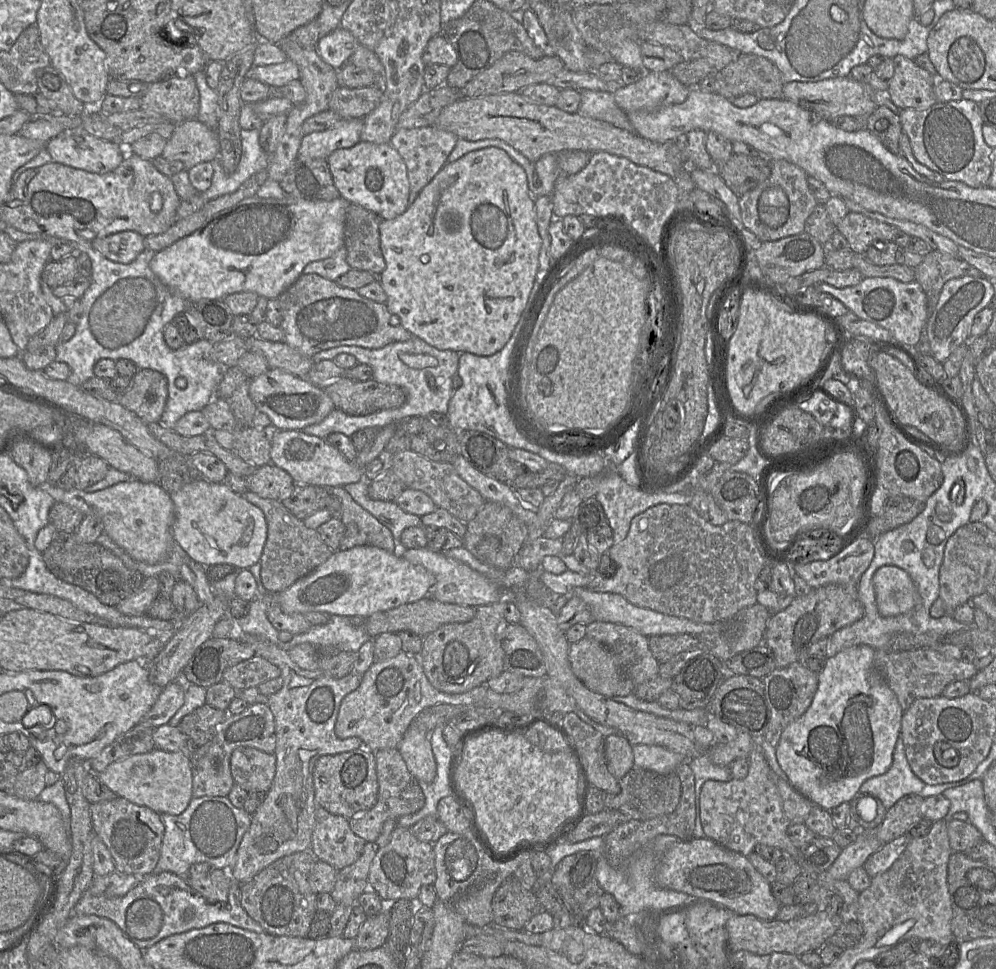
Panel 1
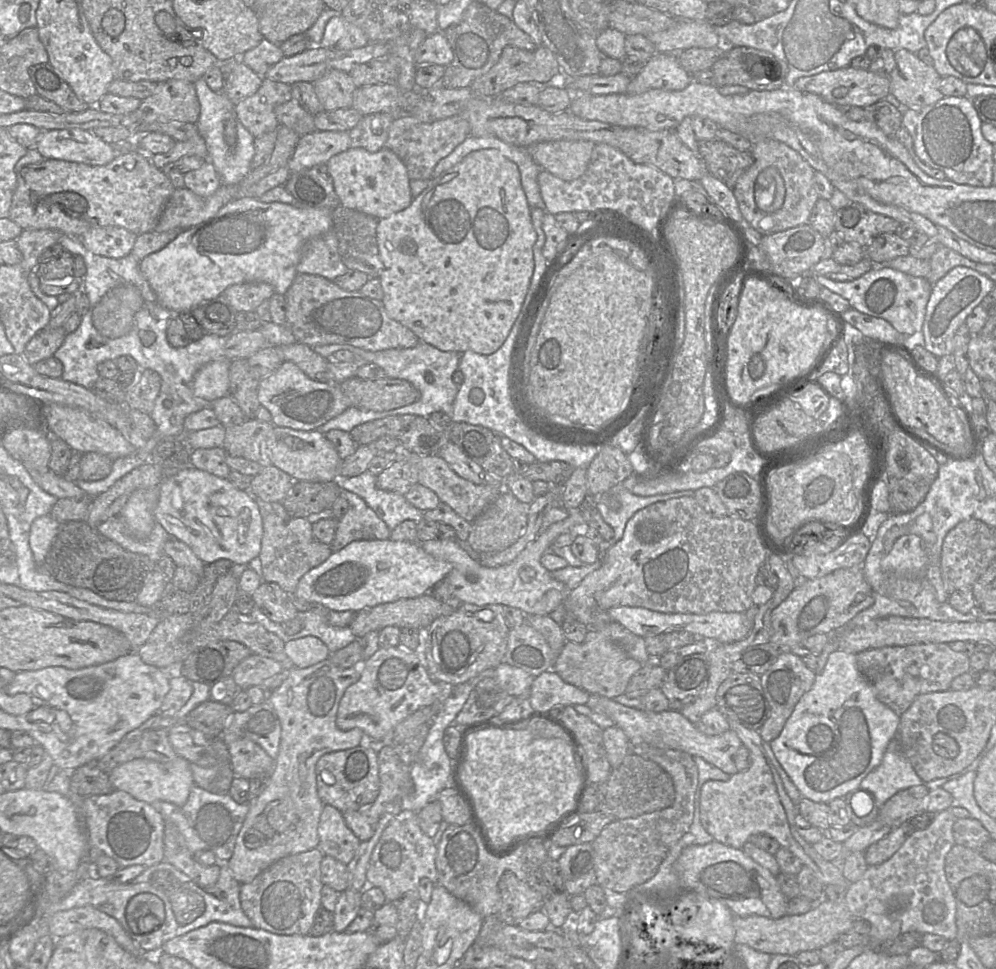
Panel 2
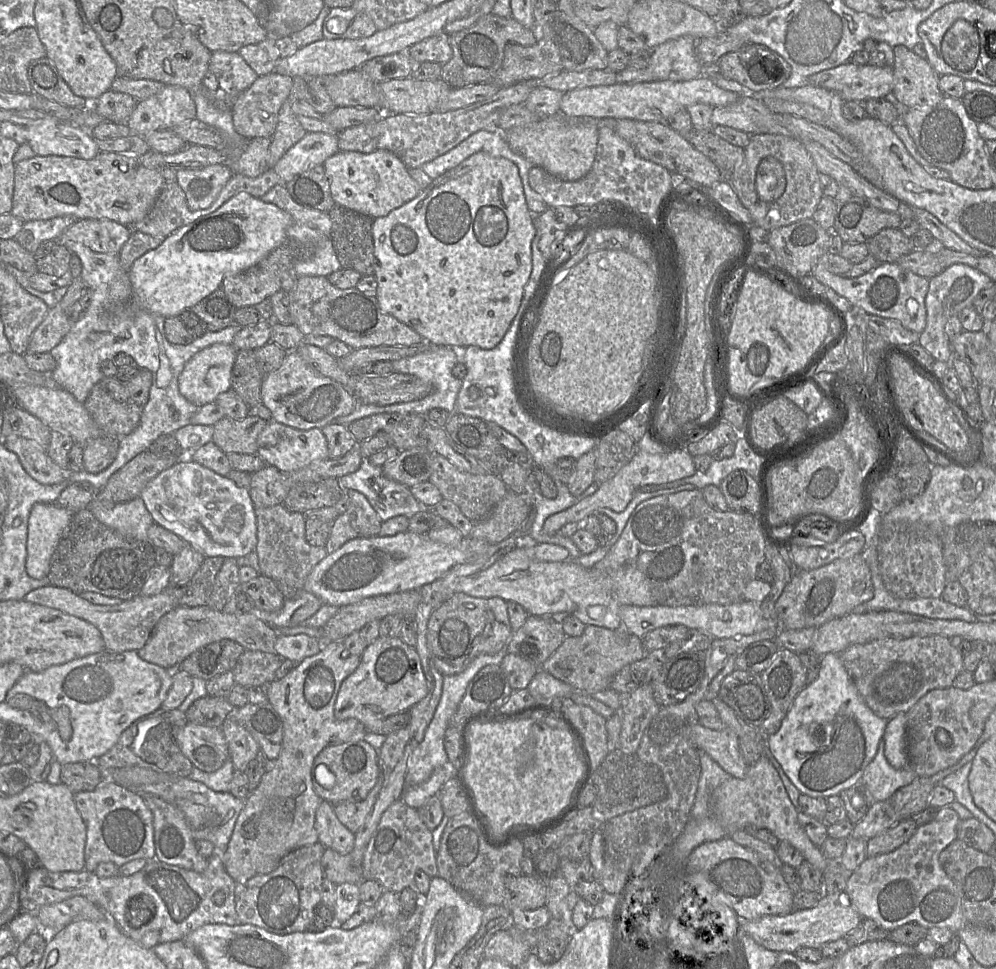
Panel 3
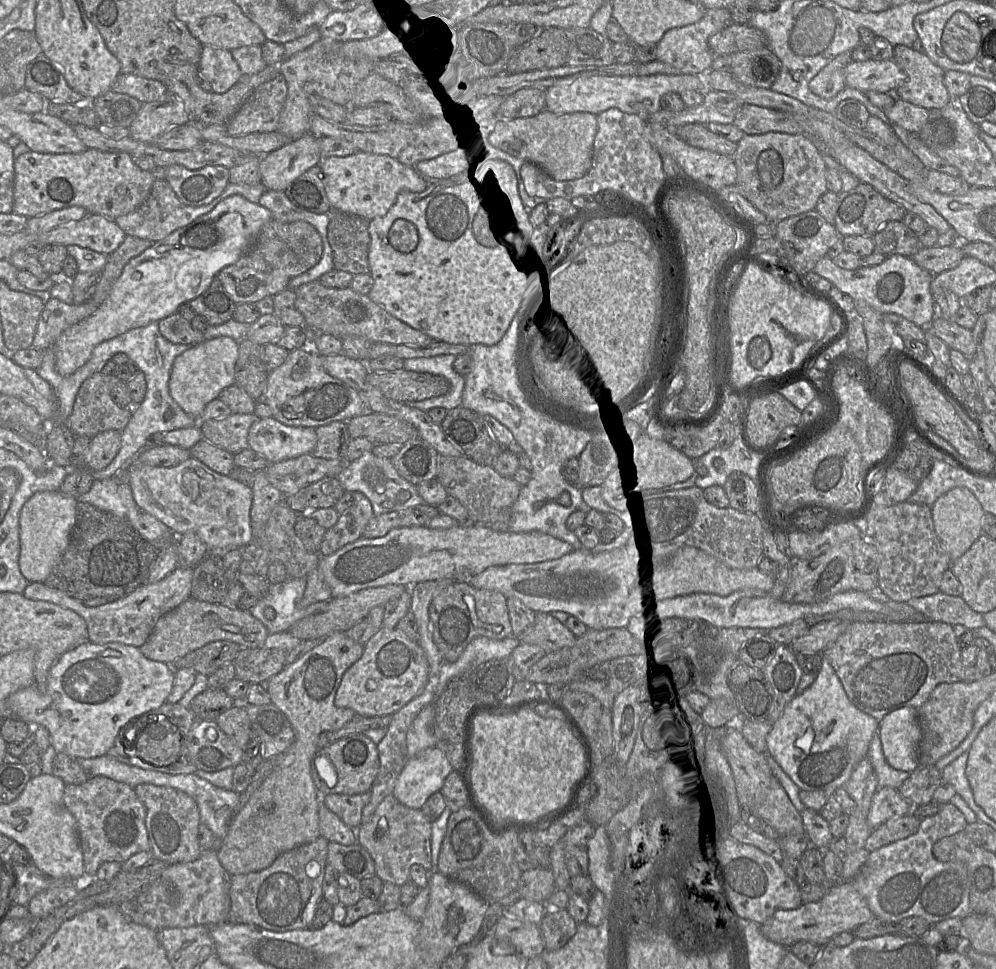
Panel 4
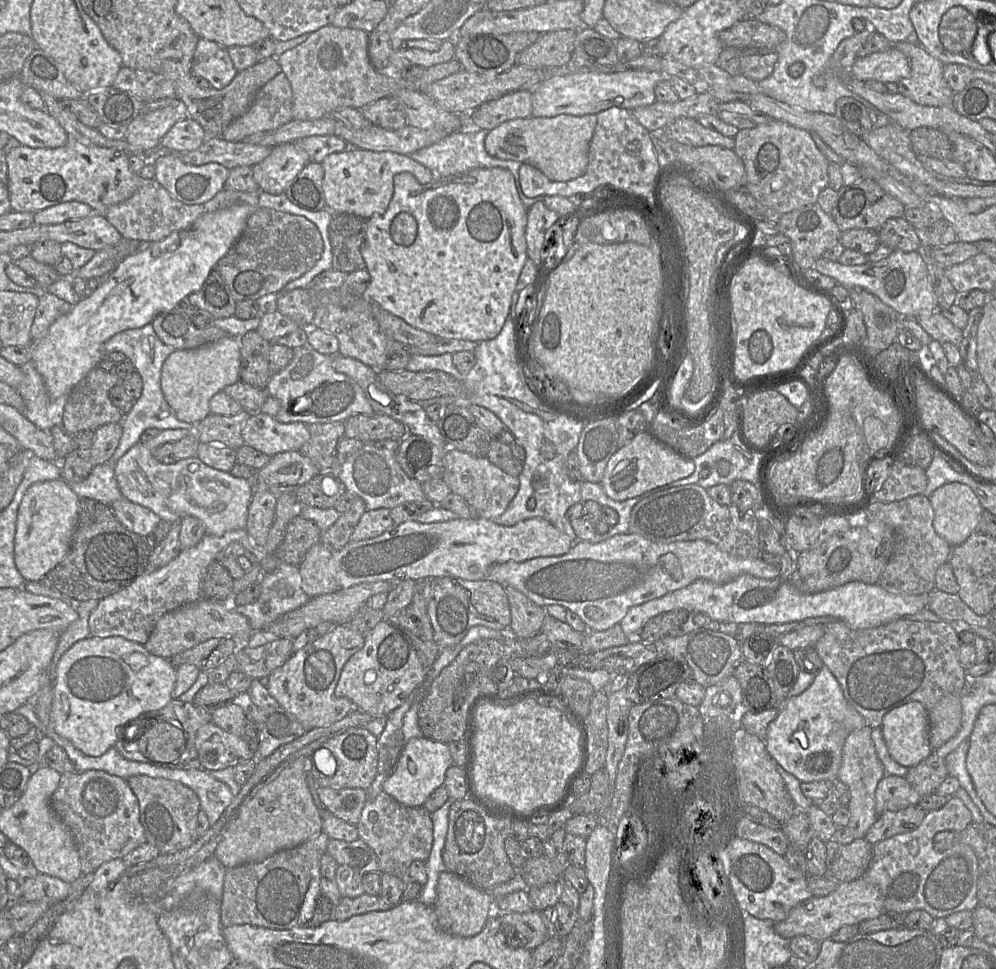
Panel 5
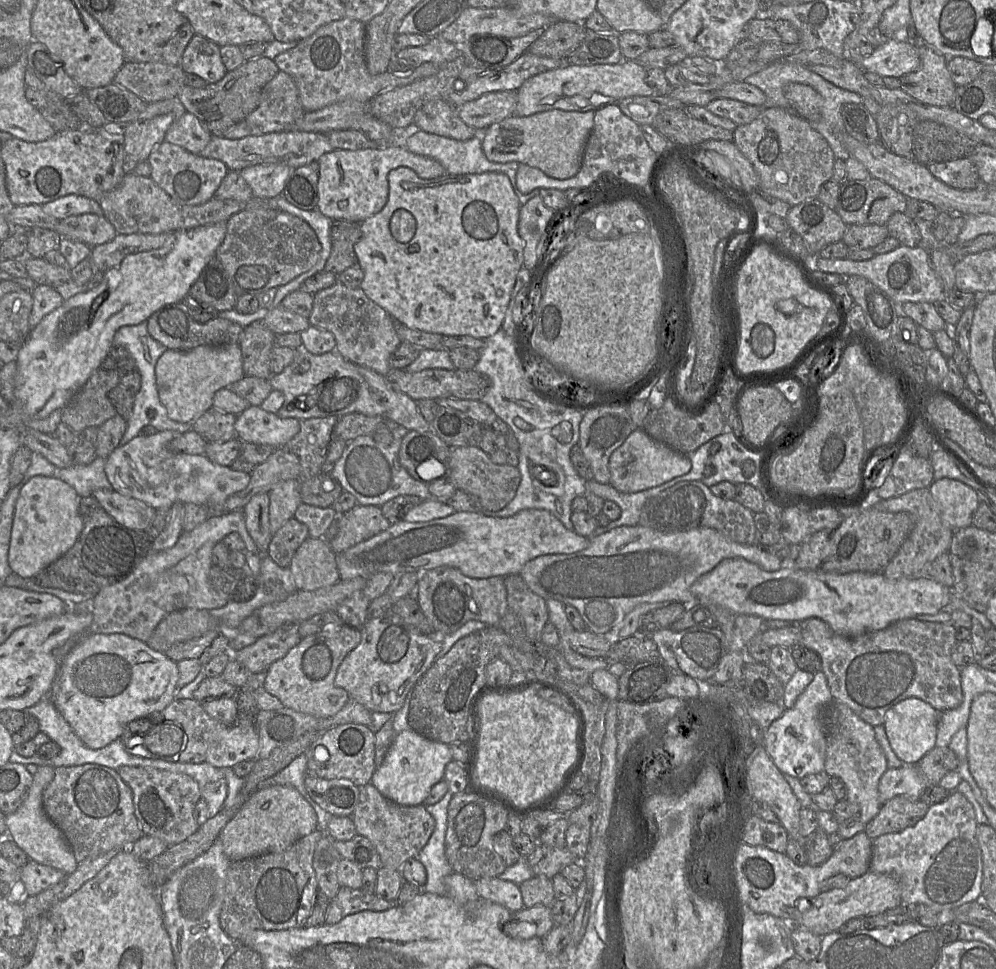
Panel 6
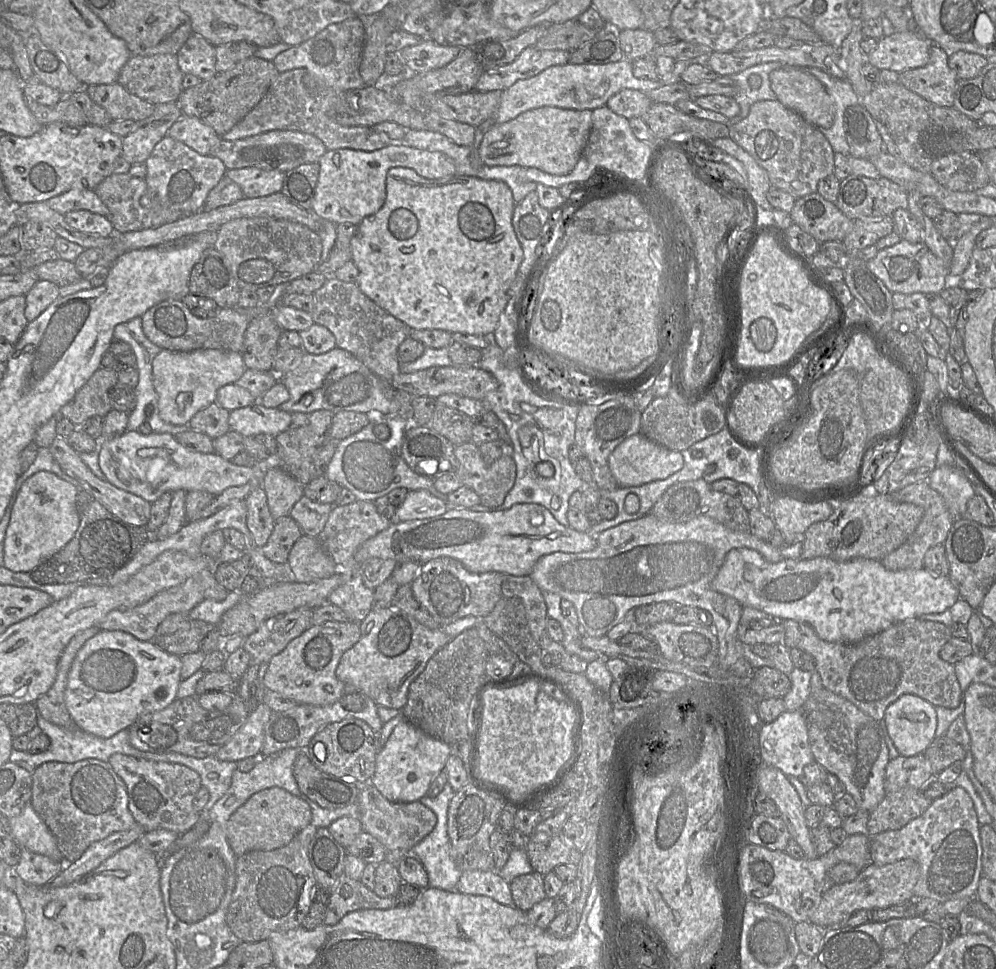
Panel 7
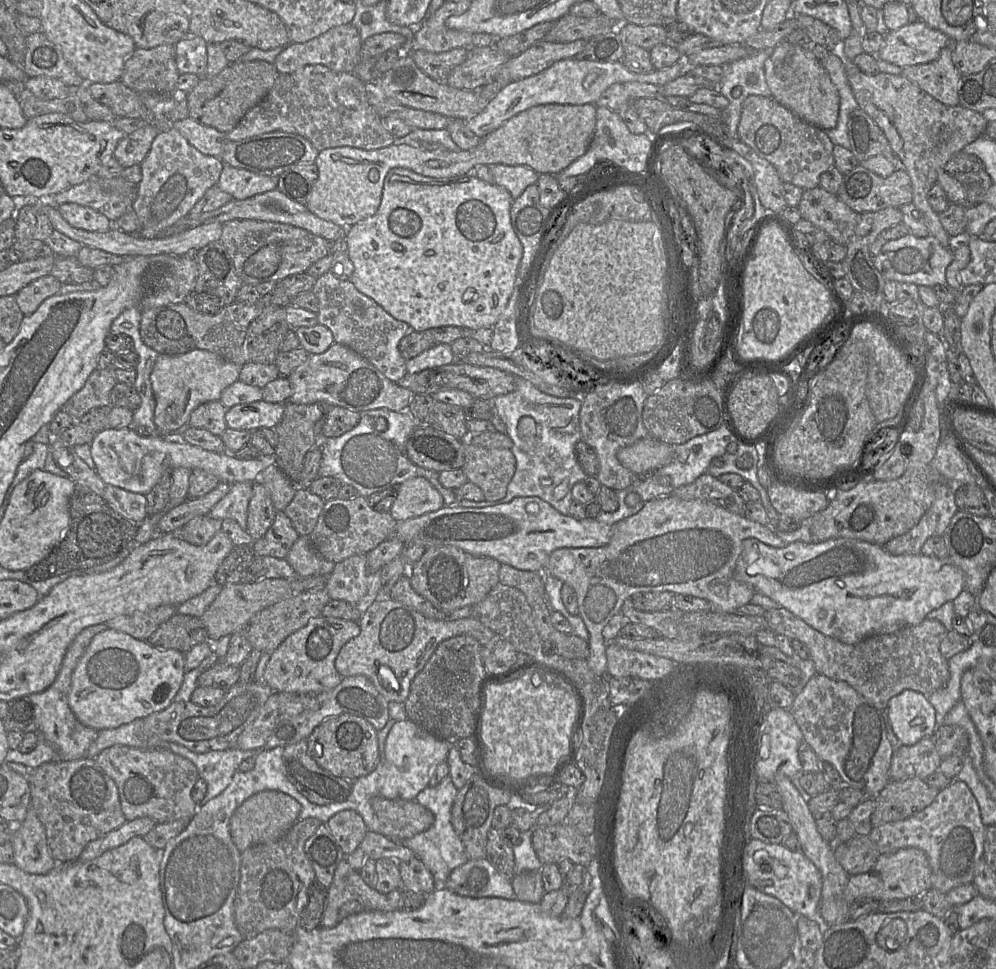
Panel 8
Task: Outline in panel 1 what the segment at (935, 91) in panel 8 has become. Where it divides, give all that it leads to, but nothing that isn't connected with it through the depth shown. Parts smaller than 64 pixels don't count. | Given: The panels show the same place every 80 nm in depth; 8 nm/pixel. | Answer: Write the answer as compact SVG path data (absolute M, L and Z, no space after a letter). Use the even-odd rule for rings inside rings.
M902 55L895 56L893 62L894 73L887 92L898 108L924 110L937 103L936 76Z

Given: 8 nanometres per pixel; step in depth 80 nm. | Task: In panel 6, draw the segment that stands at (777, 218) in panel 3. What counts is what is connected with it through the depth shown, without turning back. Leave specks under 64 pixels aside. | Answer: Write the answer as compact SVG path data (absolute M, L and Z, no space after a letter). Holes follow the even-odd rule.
M780 107L765 108L751 123L737 126L733 131L733 142L755 169L759 177L758 191L782 200L791 207L817 198L821 186L832 178L835 156L828 142L807 120L793 110Z

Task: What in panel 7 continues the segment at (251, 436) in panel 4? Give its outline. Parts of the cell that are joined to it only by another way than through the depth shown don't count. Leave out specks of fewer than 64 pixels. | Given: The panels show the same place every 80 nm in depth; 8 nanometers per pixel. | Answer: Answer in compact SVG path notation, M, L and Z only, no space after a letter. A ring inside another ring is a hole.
M257 402L251 406L230 411L230 430L244 437L266 433L277 436L288 429L291 414L280 408L267 408Z

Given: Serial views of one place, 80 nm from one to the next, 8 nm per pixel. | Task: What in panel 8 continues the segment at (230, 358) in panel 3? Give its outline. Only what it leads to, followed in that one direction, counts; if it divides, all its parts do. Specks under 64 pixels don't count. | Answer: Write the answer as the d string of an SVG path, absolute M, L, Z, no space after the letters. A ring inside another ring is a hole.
M193 350L182 355L160 354L151 373L155 397L154 423L159 436L168 436L188 425L192 411L199 405L218 401L222 392L239 380L242 366L226 361L206 350Z

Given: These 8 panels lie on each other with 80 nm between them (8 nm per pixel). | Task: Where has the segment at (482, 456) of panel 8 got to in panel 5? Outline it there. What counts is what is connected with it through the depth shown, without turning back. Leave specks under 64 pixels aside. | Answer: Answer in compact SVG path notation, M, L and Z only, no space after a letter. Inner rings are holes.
M447 449L444 456L442 480L451 493L462 497L476 517L493 521L501 516L517 494L519 478L507 474L494 465L488 457L476 457L457 449Z

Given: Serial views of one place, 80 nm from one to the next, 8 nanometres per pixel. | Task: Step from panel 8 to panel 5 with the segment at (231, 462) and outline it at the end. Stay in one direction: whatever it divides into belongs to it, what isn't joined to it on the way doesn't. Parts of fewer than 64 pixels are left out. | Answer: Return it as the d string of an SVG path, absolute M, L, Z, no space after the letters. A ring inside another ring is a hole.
M166 429L146 442L138 442L132 446L114 465L114 472L119 488L124 498L149 508L162 520L169 523L181 521L185 516L200 519L206 534L223 536L225 533L237 529L246 529L248 508L252 499L253 484L244 478L235 477L229 472L214 469L203 463L197 456L185 458L173 464L164 464L154 457L154 451L161 445L175 442L188 436L191 432L186 429Z

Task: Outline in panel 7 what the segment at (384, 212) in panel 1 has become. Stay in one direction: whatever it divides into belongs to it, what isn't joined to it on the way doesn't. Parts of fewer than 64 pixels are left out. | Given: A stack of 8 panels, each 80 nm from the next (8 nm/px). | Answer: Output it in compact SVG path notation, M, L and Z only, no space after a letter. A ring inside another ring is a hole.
M391 142L387 146L375 151L361 151L349 148L327 150L319 160L320 171L312 203L312 211L322 220L334 224L350 223L359 225L368 216L377 213L386 200L386 177L389 169L394 167L411 168L416 173L427 179L441 179L453 177L456 174L454 161L441 152L431 152L413 148L404 142Z

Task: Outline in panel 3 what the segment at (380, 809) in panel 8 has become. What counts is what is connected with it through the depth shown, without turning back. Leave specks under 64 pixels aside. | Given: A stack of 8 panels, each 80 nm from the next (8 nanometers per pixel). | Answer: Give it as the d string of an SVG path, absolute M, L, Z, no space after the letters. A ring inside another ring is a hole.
M399 799L385 810L367 845L363 857L363 877L365 880L379 882L384 891L400 894L404 888L414 886L414 876L419 870L430 878L438 875L432 831L422 822L417 810Z

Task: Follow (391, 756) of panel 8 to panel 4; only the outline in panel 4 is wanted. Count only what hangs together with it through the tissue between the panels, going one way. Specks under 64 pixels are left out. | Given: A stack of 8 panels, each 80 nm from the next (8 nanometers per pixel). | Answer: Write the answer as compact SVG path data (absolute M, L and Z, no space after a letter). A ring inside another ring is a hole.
M441 748L426 749L408 758L395 782L392 796L411 809L421 810L432 794L441 792L446 777L452 771Z

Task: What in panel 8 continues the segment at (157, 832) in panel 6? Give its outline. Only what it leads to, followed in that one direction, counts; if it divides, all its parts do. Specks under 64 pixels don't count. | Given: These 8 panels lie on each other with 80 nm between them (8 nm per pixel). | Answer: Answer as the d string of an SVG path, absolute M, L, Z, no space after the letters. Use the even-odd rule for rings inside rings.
M114 745L104 749L94 760L117 785L121 809L127 821L149 817L160 824L195 816L199 804L193 801L191 793L199 774L187 758L168 749Z

